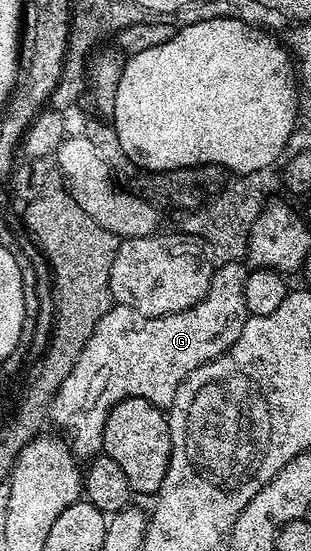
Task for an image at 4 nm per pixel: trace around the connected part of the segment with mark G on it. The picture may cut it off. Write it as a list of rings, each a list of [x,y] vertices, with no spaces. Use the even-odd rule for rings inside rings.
[[[239,260],[229,261],[232,261],[229,265],[224,265],[221,269],[219,266],[215,270],[208,294],[186,311],[165,317],[146,317],[142,320],[140,314],[135,313],[130,307],[113,304],[108,313],[102,315],[102,319],[98,319],[94,331],[83,342],[73,369],[66,375],[48,409],[52,425],[53,423],[61,425],[72,432],[71,448],[81,458],[92,459],[101,452],[104,444],[104,424],[109,411],[115,405],[122,403],[127,397],[145,397],[155,405],[171,406],[187,377],[198,367],[213,361],[215,357],[222,356],[236,342],[238,335],[242,335],[242,327],[250,316],[244,294],[246,269],[236,262]]]

